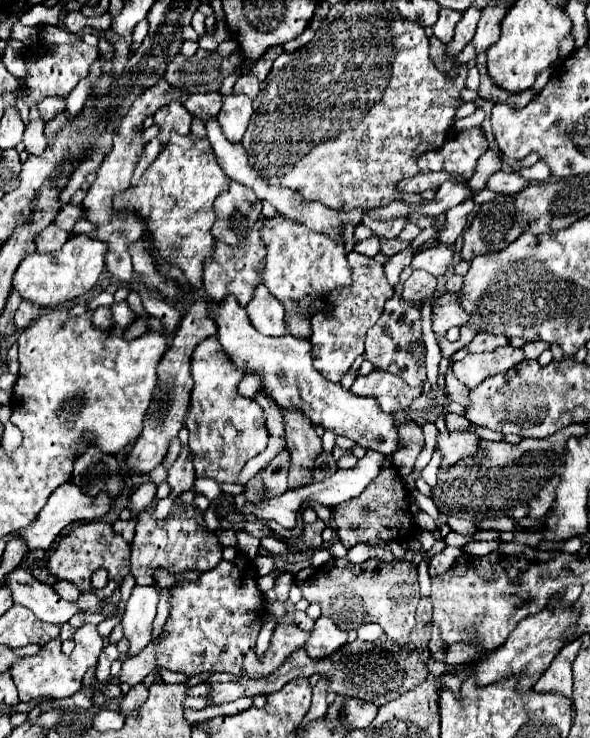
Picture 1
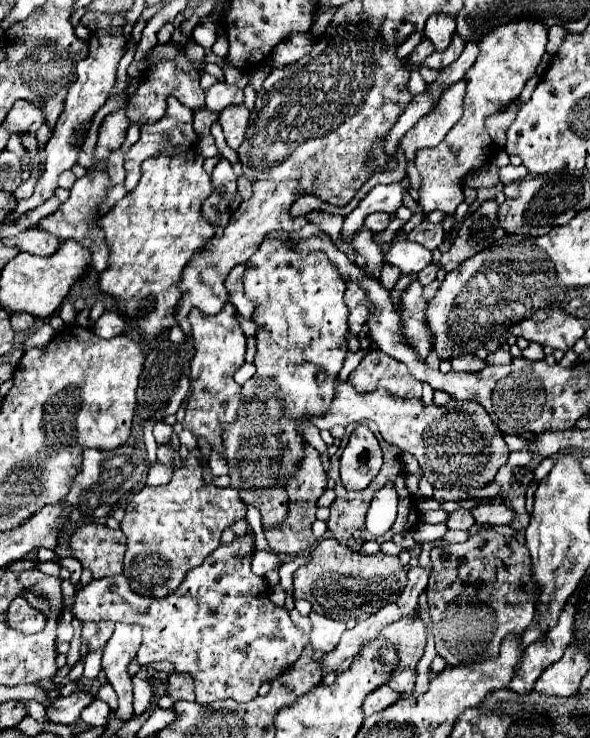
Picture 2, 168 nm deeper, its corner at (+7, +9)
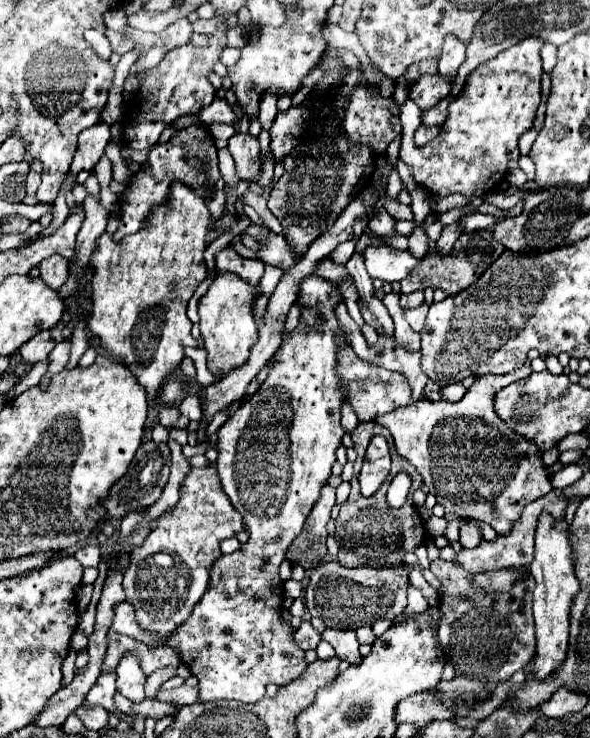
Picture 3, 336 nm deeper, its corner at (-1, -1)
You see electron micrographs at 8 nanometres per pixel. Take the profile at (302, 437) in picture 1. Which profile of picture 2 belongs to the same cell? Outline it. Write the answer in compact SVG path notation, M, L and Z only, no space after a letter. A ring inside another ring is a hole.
M305 445L305 461L299 463L297 473L287 483L291 503L317 503L327 489L327 473L323 471L319 453Z

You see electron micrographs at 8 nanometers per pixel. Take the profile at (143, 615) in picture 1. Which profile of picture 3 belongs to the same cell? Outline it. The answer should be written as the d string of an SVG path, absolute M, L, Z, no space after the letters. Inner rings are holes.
M125 653L119 661L117 669L117 691L125 695L133 703L141 703L145 699L143 687L145 687L145 673L141 671L139 659L133 653Z

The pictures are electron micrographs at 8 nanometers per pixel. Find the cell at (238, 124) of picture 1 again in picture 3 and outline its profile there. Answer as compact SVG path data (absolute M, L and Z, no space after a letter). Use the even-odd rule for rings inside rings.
M235 133L227 145L235 159L235 169L241 179L255 181L259 177L259 141L251 133Z

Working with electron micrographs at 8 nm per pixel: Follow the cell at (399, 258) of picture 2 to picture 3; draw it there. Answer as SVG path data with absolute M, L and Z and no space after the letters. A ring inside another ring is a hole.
M367 247L365 249L365 265L367 273L381 281L401 281L405 279L413 267L417 267L419 259L415 259L409 251L397 251L393 247Z

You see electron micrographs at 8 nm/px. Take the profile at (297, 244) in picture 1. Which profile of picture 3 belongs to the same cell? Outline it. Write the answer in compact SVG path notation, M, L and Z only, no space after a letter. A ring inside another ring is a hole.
M308 276L301 281L297 305L303 309L315 309L319 313L321 323L317 327L299 325L293 331L287 331L283 325L281 331L281 347L271 359L271 369L265 383L257 389L255 395L243 401L241 409L237 409L225 425L217 431L217 471L225 493L229 495L233 507L241 511L243 521L249 531L249 541L241 545L233 555L223 555L213 565L213 579L209 583L209 591L201 597L201 603L193 609L193 615L181 623L177 631L173 631L167 639L157 639L153 631L145 631L137 625L133 605L129 601L117 603L113 611L113 627L109 631L129 635L151 649L171 647L177 651L181 661L189 667L193 677L199 679L199 697L201 701L217 701L217 699L235 699L243 703L257 703L265 697L265 687L269 683L281 687L301 677L307 667L305 651L297 647L293 641L293 627L287 625L281 617L281 593L277 589L279 565L285 559L285 551L291 541L301 533L305 517L309 515L313 503L319 499L321 487L327 483L331 475L331 465L335 461L335 449L341 445L343 427L341 427L341 405L345 401L345 383L341 381L337 369L337 351L339 343L349 345L349 333L337 323L335 311L341 303L339 289L317 277Z

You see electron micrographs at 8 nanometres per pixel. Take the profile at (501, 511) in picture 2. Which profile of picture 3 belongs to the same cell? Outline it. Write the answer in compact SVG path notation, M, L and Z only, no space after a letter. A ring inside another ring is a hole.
M461 521L461 531L459 531L459 541L461 541L461 545L463 547L467 547L467 549L473 549L473 547L477 547L481 541L483 541L483 537L481 537L481 531L479 531L479 523L481 521Z

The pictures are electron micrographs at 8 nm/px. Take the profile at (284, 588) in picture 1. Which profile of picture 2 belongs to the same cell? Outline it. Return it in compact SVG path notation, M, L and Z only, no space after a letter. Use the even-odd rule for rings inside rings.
M323 539L313 547L309 563L293 573L293 583L295 599L307 599L315 613L335 621L349 621L361 613L377 613L385 603L395 601L407 583L407 573L399 557L385 553L361 555L333 539Z

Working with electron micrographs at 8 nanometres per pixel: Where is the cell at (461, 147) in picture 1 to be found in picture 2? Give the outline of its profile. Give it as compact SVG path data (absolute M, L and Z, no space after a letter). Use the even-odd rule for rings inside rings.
M521 19L511 21L507 25L501 25L493 29L489 35L483 37L479 43L479 55L465 75L467 93L463 99L463 117L459 123L447 133L447 137L433 149L419 149L415 157L415 167L423 177L423 187L419 191L419 205L425 213L431 211L445 211L453 213L457 205L463 201L463 181L469 173L477 171L479 167L487 165L493 155L491 151L491 137L485 129L485 119L493 113L499 113L505 105L513 103L525 83L535 77L535 69L545 55L547 45L547 27L543 23Z

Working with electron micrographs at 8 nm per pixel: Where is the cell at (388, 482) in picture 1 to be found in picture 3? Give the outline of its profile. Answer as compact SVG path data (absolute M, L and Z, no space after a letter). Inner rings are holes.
M356 458L356 460L355 460L355 461L354 461L354 474L353 474L353 479L351 479L351 495L349 495L349 499L347 499L347 501L345 501L345 503L343 503L343 505L341 505L341 511L339 511L339 517L337 517L337 531L335 531L335 539L337 539L337 541L339 541L339 545L341 545L341 551L339 551L339 563L341 563L341 565L345 565L345 567L361 567L361 565L367 565L367 567L379 567L379 565L395 565L395 563L401 563L401 557L403 557L403 551L405 551L405 549L415 549L415 547L419 547L419 545L423 545L423 543L425 543L425 523L423 523L423 519L421 519L421 517L419 517L419 513L417 513L417 509L415 509L415 505L413 505L413 499L407 499L407 503L405 503L405 507L401 507L401 509L389 509L389 507L387 507L387 501L385 501L385 491L387 491L387 485L389 485L389 481L391 481L391 479L393 479L393 477L395 477L395 473L393 473L393 471L391 471L391 475L389 475L389 479L387 479L387 483L383 483L383 485L381 485L381 487L379 487L379 491L377 491L377 493L375 493L375 495L373 495L373 497L363 497L363 495L361 495L361 493L359 493L359 483L357 483L357 482L358 482L358 475L359 475L359 473L357 473L357 481L355 481L355 469L357 469L357 458Z

